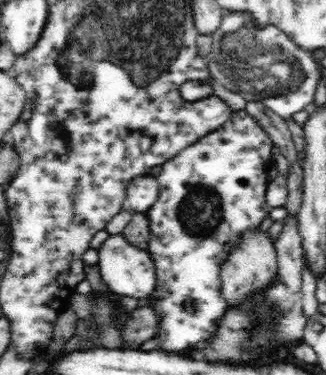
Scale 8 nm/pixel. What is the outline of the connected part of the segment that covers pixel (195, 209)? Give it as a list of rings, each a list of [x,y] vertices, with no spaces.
[[[245,109],[233,111],[231,119],[227,121],[222,127],[208,133],[201,137],[196,143],[184,148],[176,157],[168,159],[166,163],[161,165],[160,174],[155,178],[159,184],[159,194],[157,200],[152,204],[152,207],[148,209],[144,214],[148,216],[148,229],[150,230],[151,240],[149,241],[149,253],[152,259],[154,259],[153,265],[156,265],[158,269],[158,289],[152,293],[154,297],[158,297],[160,301],[154,305],[156,313],[160,314],[160,331],[157,333],[157,337],[154,338],[152,347],[155,347],[166,352],[179,352],[181,349],[188,349],[190,346],[195,346],[198,342],[208,340],[208,337],[212,337],[213,334],[220,329],[220,324],[224,315],[226,315],[228,303],[222,297],[221,282],[219,273],[223,261],[227,258],[228,251],[232,249],[232,245],[236,245],[236,239],[242,237],[244,233],[254,229],[258,224],[266,219],[269,215],[271,207],[266,201],[266,190],[270,182],[267,168],[272,163],[273,159],[273,141],[271,137],[264,131],[264,128],[256,121],[255,117],[252,117]]]

